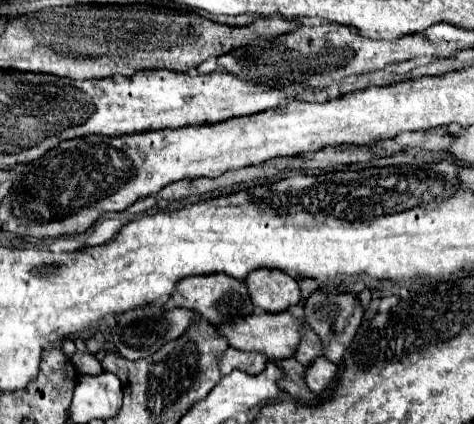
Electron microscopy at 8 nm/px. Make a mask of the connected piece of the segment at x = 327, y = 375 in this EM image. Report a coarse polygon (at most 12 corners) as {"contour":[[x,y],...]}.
{"contour":[[325,359],[307,367],[307,385],[315,393],[331,389],[337,367]]}

